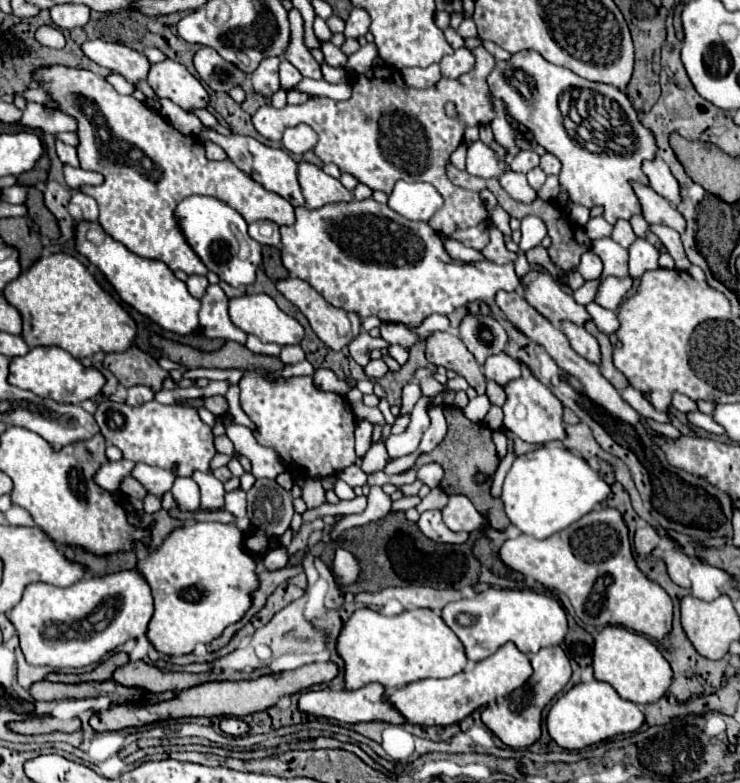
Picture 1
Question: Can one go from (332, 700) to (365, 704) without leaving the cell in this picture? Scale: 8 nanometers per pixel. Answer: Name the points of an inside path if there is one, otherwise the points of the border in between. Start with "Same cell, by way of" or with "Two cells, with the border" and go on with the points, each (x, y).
Same cell, by way of (350, 699)

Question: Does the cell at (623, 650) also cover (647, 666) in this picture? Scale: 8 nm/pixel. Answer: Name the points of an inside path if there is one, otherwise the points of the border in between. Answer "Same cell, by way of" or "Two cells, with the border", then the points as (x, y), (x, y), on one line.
Same cell, by way of (634, 660)

